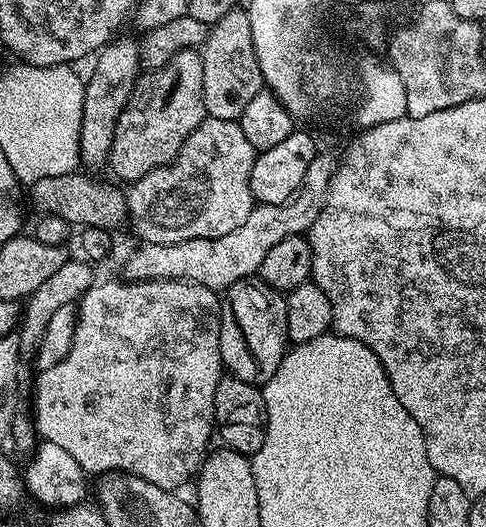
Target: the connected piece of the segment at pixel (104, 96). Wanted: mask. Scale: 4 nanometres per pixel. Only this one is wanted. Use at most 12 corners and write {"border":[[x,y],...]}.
{"border":[[119,36],[85,78],[80,161],[110,160],[116,119],[140,76],[135,38]]}

